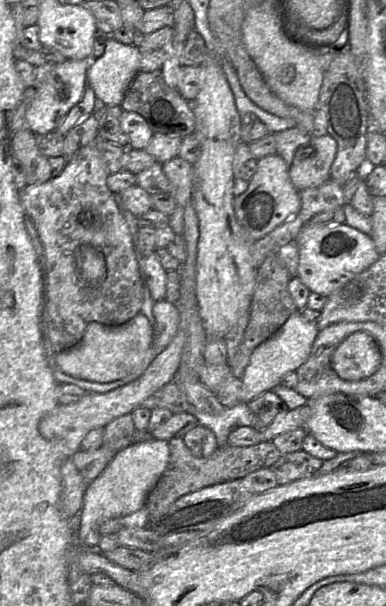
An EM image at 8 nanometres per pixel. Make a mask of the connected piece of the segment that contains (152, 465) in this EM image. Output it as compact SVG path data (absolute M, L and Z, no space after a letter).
M147 436L146 440L132 443L116 453L106 469L87 487L83 499L83 508L80 511L80 528L77 532L76 542L88 548L97 548L101 537L100 528L102 524L110 519L130 515L144 507L148 496L168 465L169 456L168 441L158 440L151 436Z

